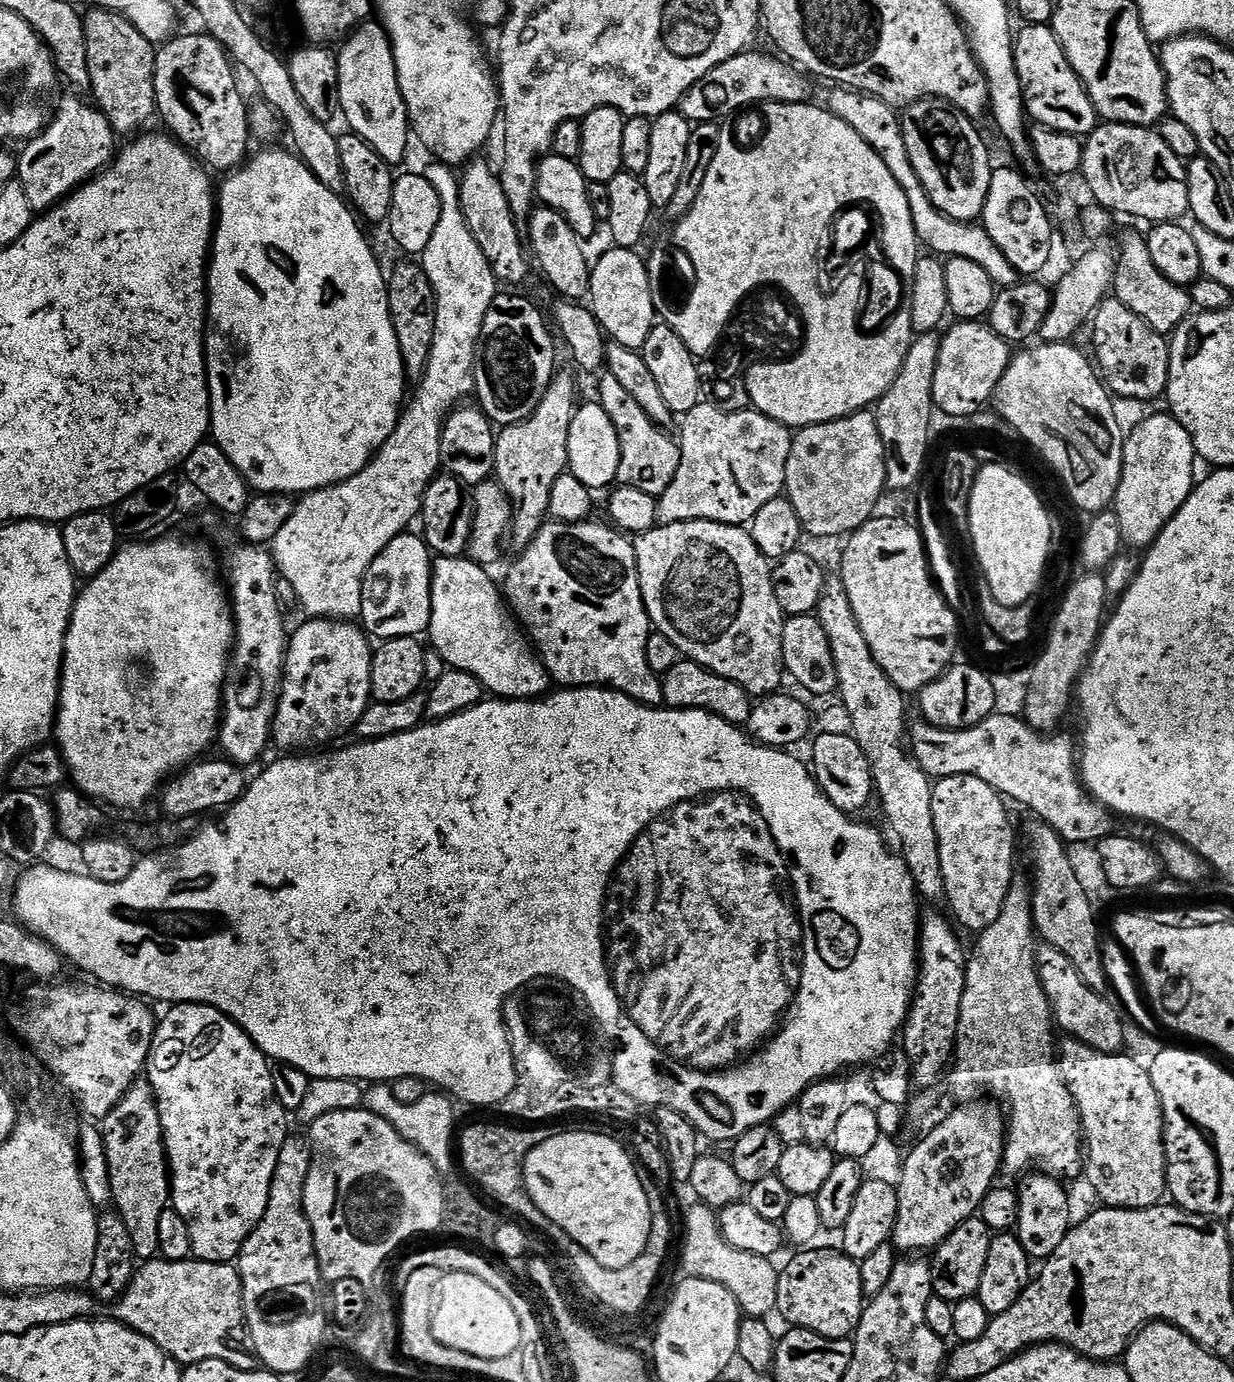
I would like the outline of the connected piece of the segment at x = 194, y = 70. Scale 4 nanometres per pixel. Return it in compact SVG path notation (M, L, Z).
M179 36L169 39L156 54L154 90L159 119L164 119L169 128L165 129L213 173L231 174L249 159L248 143L254 140L248 121L250 108L244 105L236 81L237 69L212 36Z

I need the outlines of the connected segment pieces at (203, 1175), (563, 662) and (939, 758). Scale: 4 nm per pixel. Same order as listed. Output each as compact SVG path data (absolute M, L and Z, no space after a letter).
M177 1004L167 1009L168 1013L159 1021L156 1034L152 1038L152 1052L148 1055L146 1079L156 1095L158 1114L164 1131L164 1149L168 1155L168 1170L172 1178L172 1199L170 1207L182 1218L186 1218L186 1226L190 1226L190 1242L192 1256L202 1262L230 1264L239 1257L246 1238L262 1222L262 1214L266 1214L266 1206L270 1202L270 1182L274 1178L274 1170L278 1166L278 1154L282 1154L282 1146L290 1134L288 1128L289 1113L274 1094L274 1068L267 1056L244 1033L225 1012L211 1008L208 1004Z
M561 520L546 522L538 530L538 534L519 553L520 556L512 564L504 584L502 580L502 592L510 605L511 611L518 617L523 631L529 641L534 645L535 651L544 664L545 670L553 681L557 680L560 688L590 688L593 686L607 686L616 692L626 694L634 698L640 704L651 708L659 708L664 704L664 682L655 672L650 670L650 662L646 662L646 642L652 635L654 629L651 620L648 618L648 611L642 598L642 586L638 578L638 558L636 557L635 543L625 533L615 527L604 524L592 524L593 522L581 522L578 524L567 524Z
M993 714L987 716L982 722L978 722L972 728L935 728L930 723L919 722L920 724L911 725L910 728L910 751L914 759L920 764L920 768L928 775L929 778L943 778L945 776L973 776L974 778L982 778L982 782L986 782L986 786L990 786L994 791L999 792L1001 796L1007 798L1009 801L1017 800L1024 808L1029 808L1032 811L1031 815L1035 819L1040 820L1043 824L1049 824L1060 837L1069 845L1084 844L1087 840L1091 842L1099 842L1103 836L1111 836L1117 831L1116 823L1117 817L1109 812L1103 804L1098 803L1093 796L1088 795L1088 789L1084 787L1080 774L1078 771L1078 748L1068 736L1056 736L1041 734L1035 728L1029 726L1028 721L1016 716L1000 716L1001 714Z

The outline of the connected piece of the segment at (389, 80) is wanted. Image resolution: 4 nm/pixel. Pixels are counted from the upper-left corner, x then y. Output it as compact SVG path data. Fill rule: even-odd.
M368 20L355 29L344 43L337 53L341 115L346 118L349 129L363 138L384 161L398 166L406 156L412 131L408 108L398 86L392 41L381 23Z

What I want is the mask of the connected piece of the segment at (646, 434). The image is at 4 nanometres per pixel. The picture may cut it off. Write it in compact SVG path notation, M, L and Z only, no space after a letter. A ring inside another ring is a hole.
M604 374L600 378L598 402L602 410L610 414L610 422L614 422L614 430L618 430L620 461L616 484L621 488L643 490L645 494L659 498L666 490L666 486L674 482L674 474L678 474L680 445L677 437L673 433L671 436L668 430L652 421L650 414L646 414L646 410L638 406L638 401L613 376Z

